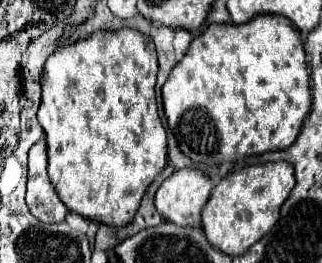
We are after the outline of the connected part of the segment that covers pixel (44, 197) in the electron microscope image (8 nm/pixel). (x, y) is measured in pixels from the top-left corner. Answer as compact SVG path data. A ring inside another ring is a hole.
M42 138L28 152L26 204L38 220L42 220L46 224L58 224L58 222L64 222L68 208L60 202L60 198L48 178L46 168L48 168L48 154L46 154L46 142Z

